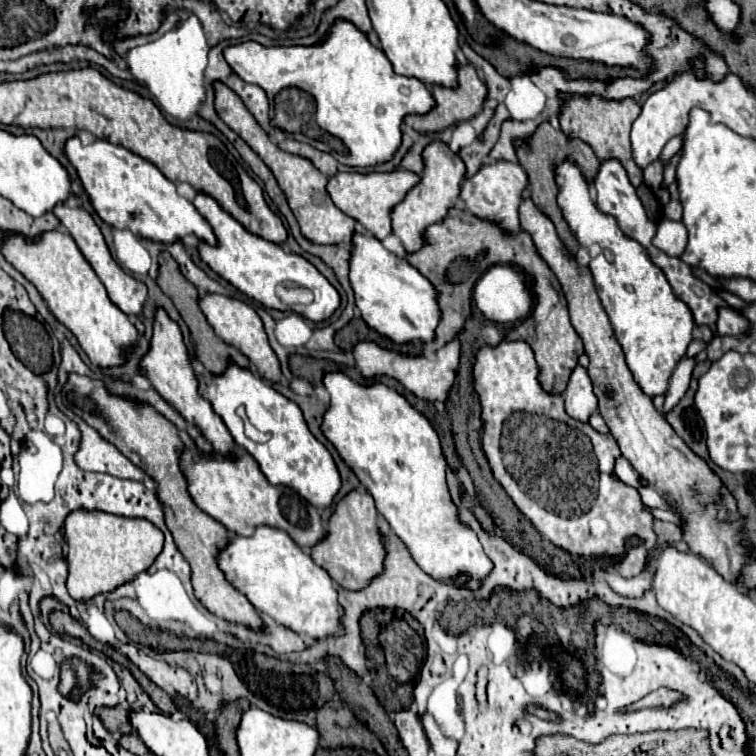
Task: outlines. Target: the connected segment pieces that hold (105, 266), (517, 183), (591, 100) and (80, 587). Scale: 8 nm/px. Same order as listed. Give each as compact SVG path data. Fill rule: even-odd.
M58 203L52 213L58 217L58 221L68 229L68 233L74 237L78 249L82 251L82 255L86 257L86 261L92 265L92 269L96 271L96 275L100 277L100 281L104 283L108 295L110 295L110 301L120 307L126 315L138 315L142 311L142 305L146 301L146 285L136 281L130 273L126 273L110 255L108 247L106 247L106 241L98 229L98 225L94 223L92 215L80 207L68 207L64 203Z
M494 161L494 163L482 165L476 175L462 181L460 199L464 203L464 209L470 211L472 215L476 215L480 219L496 221L496 223L500 223L500 227L504 231L516 233L516 231L520 231L518 203L520 203L520 197L522 197L522 191L526 189L526 185L528 185L528 177L518 163Z
M562 91L558 93L558 97L562 99L560 105L562 131L566 131L566 135L578 135L594 149L594 153L600 159L610 159L610 157L620 159L630 175L632 185L640 187L644 183L642 169L632 159L632 145L630 145L630 127L632 121L640 115L640 103L632 97L614 101L614 99L604 99L600 95L580 95L580 93L562 93Z
M76 509L64 519L68 593L76 601L88 601L98 593L112 591L130 581L136 573L146 571L158 551L162 551L162 531L146 519L122 517L106 511Z

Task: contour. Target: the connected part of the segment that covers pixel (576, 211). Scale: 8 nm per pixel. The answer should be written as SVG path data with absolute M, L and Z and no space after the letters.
M564 159L558 163L554 175L558 183L558 205L578 243L584 249L598 245L605 255L592 257L588 267L594 277L602 307L610 317L614 335L624 349L636 383L650 397L666 393L668 379L692 341L692 311L672 291L664 271L650 261L648 251L636 239L628 237L612 215L606 215L598 209L598 205L592 201L590 185L574 161Z

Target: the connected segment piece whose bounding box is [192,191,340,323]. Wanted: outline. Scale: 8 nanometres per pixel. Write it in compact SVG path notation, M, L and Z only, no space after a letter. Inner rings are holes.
M196 191L196 197L192 199L192 205L210 223L210 227L214 229L214 235L218 239L218 245L214 245L214 247L208 245L206 241L198 241L200 259L214 273L218 273L220 277L230 281L238 291L242 291L244 295L264 303L270 309L280 309L280 311L288 311L290 309L290 311L296 311L296 313L304 315L306 319L310 319L314 323L320 323L320 321L328 319L338 309L338 305L340 305L338 291L304 257L294 255L294 253L286 253L280 245L246 231L244 225L240 221L236 221L230 213L226 213L222 209L222 205L214 197L210 197L210 195L202 193L202 191ZM282 281L292 281L292 283L298 283L298 285L310 289L312 295L314 295L314 301L310 305L286 305L276 295L276 285L282 283Z

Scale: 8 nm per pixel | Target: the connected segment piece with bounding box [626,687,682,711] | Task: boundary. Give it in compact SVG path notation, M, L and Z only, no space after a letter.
M660 687L656 691L652 691L650 695L646 695L644 699L632 703L630 707L626 707L626 711L636 711L636 709L652 709L652 707L672 707L674 703L678 703L682 699L682 693L668 689L668 687Z

